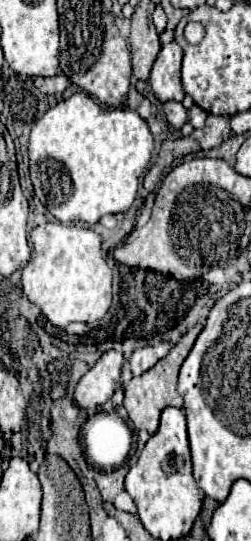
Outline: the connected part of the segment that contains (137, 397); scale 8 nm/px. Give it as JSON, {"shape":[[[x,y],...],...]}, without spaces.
{"shape":[[[197,323],[195,327],[191,327],[191,329],[179,339],[179,343],[177,343],[161,361],[157,361],[157,365],[153,365],[149,371],[145,371],[145,373],[139,375],[139,377],[133,377],[133,379],[129,381],[129,385],[125,387],[125,401],[123,401],[123,405],[125,405],[127,413],[129,413],[129,421],[133,423],[133,427],[135,427],[137,431],[139,431],[139,429],[145,429],[145,431],[149,431],[149,435],[153,435],[153,433],[157,431],[157,427],[159,427],[159,415],[161,415],[161,411],[163,411],[165,407],[169,407],[169,405],[183,407],[183,399],[181,399],[181,395],[177,393],[177,373],[179,373],[185,357],[189,355],[191,347],[193,347],[193,343],[195,343],[195,339],[197,339],[197,335],[201,333],[201,329],[203,329],[201,323]]]}

